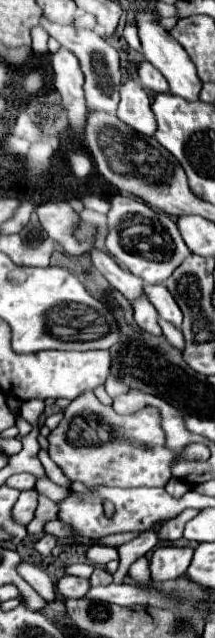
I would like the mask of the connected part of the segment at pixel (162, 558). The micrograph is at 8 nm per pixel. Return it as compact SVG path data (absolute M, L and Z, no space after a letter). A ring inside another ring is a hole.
M177 546L157 548L149 562L151 582L167 582L183 576L191 558L193 558L193 548L177 548Z

